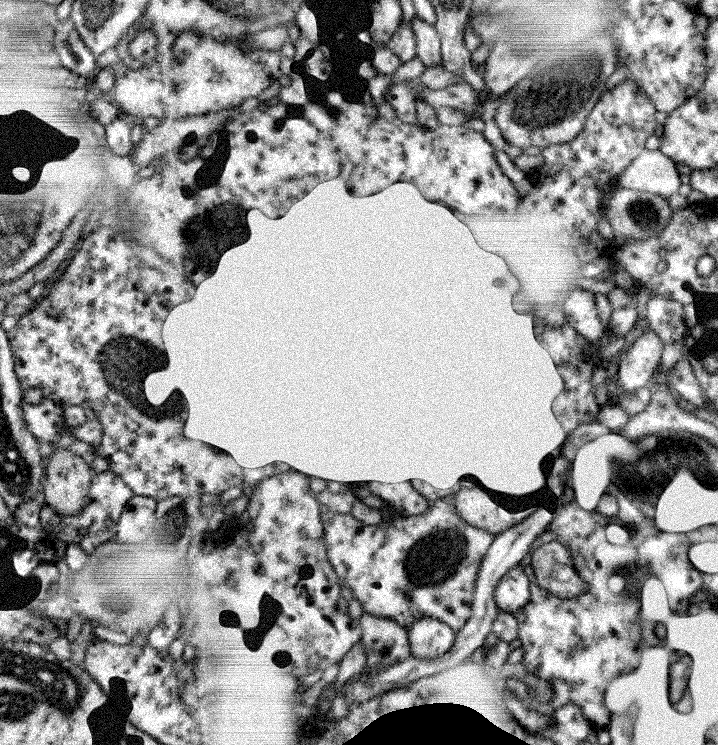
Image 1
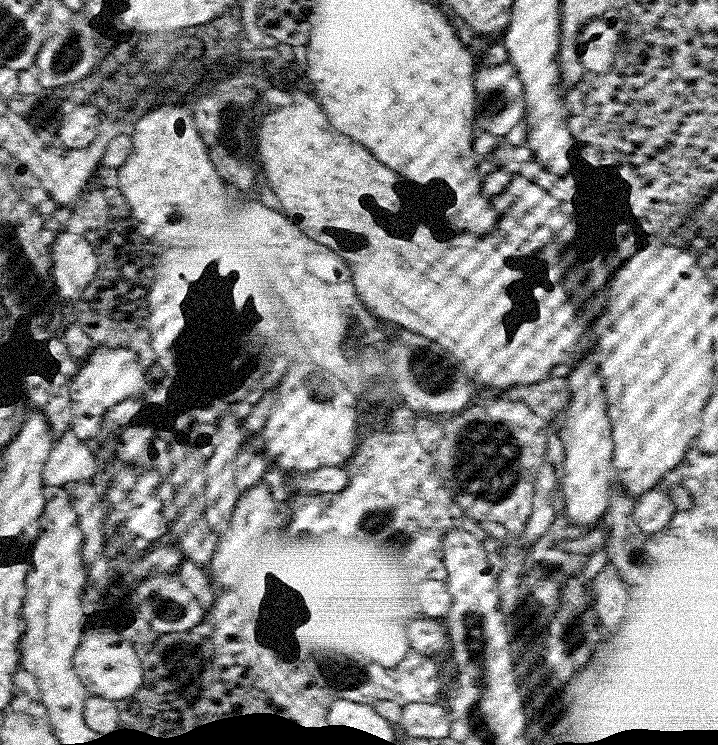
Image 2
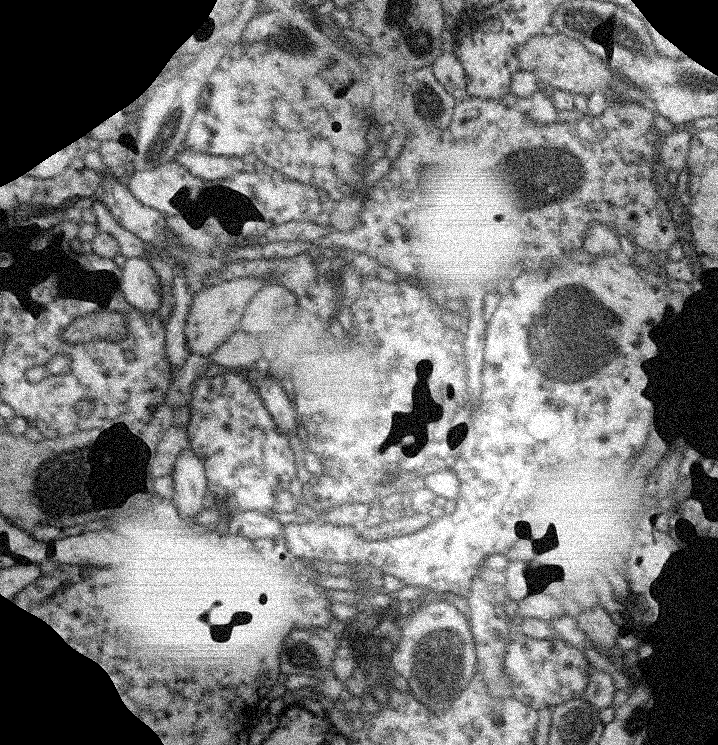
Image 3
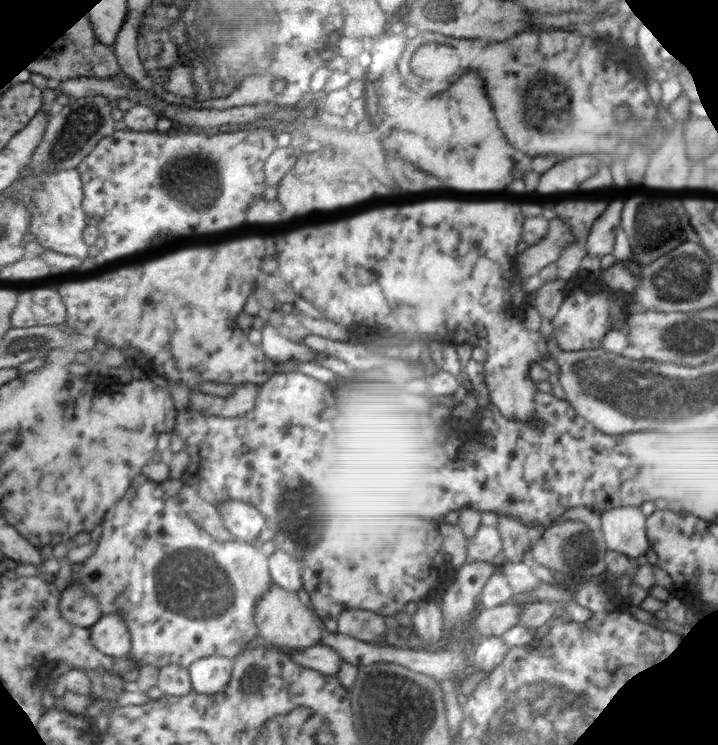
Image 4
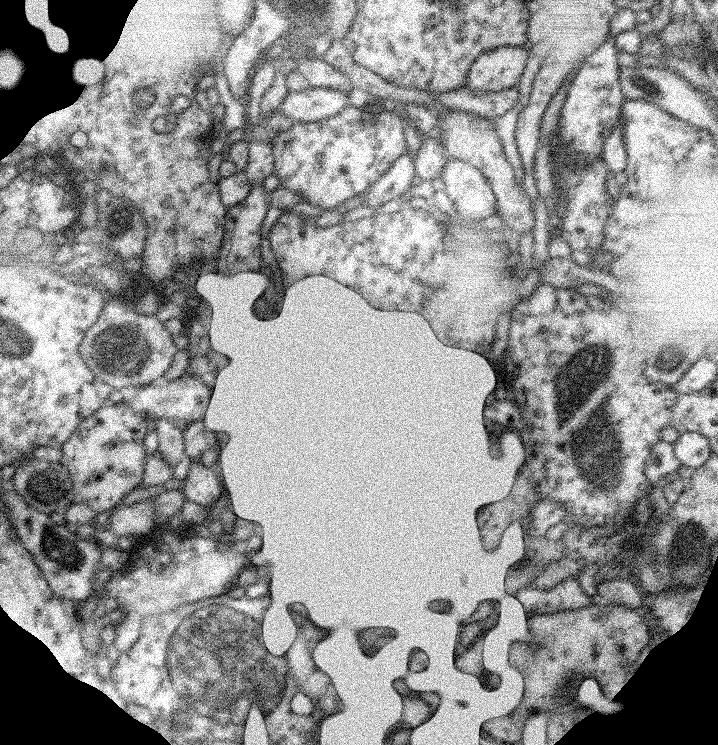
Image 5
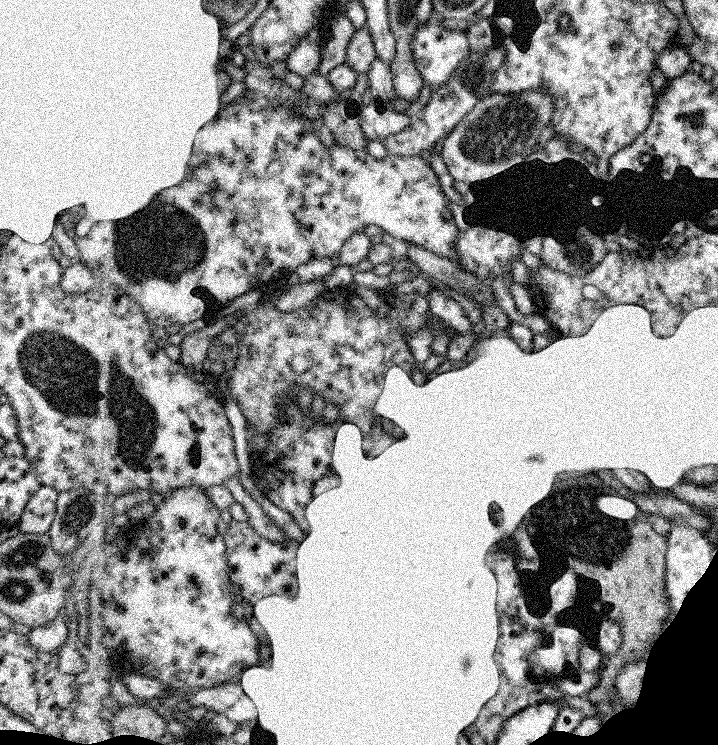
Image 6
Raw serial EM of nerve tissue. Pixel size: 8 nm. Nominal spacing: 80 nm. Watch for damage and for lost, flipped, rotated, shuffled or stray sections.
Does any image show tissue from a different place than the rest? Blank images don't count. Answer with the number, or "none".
2

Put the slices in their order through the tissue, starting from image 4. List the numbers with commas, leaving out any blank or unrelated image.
4, 1, 6, 3, 5

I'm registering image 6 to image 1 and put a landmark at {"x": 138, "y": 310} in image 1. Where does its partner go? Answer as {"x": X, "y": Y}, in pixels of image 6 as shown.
{"x": 64, "y": 303}

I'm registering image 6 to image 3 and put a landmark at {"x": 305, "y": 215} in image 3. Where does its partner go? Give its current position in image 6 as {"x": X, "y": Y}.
{"x": 240, "y": 527}

